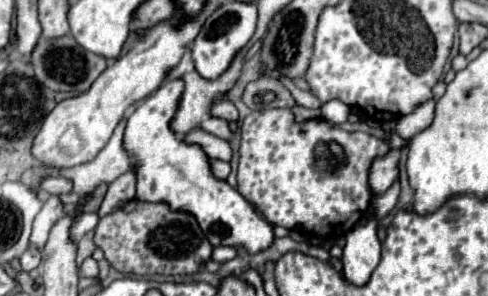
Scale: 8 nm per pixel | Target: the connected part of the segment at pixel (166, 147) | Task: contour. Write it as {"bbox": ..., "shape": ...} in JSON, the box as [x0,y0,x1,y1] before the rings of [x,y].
{"bbox":[124,80,274,254],"shape":[[[170,80],[156,94],[144,100],[128,118],[124,146],[136,158],[136,198],[142,202],[168,202],[172,210],[192,212],[212,246],[244,248],[248,254],[258,254],[274,244],[274,226],[264,220],[242,194],[228,186],[228,182],[214,178],[208,156],[200,146],[188,146],[178,140],[168,128],[184,82]]]}

